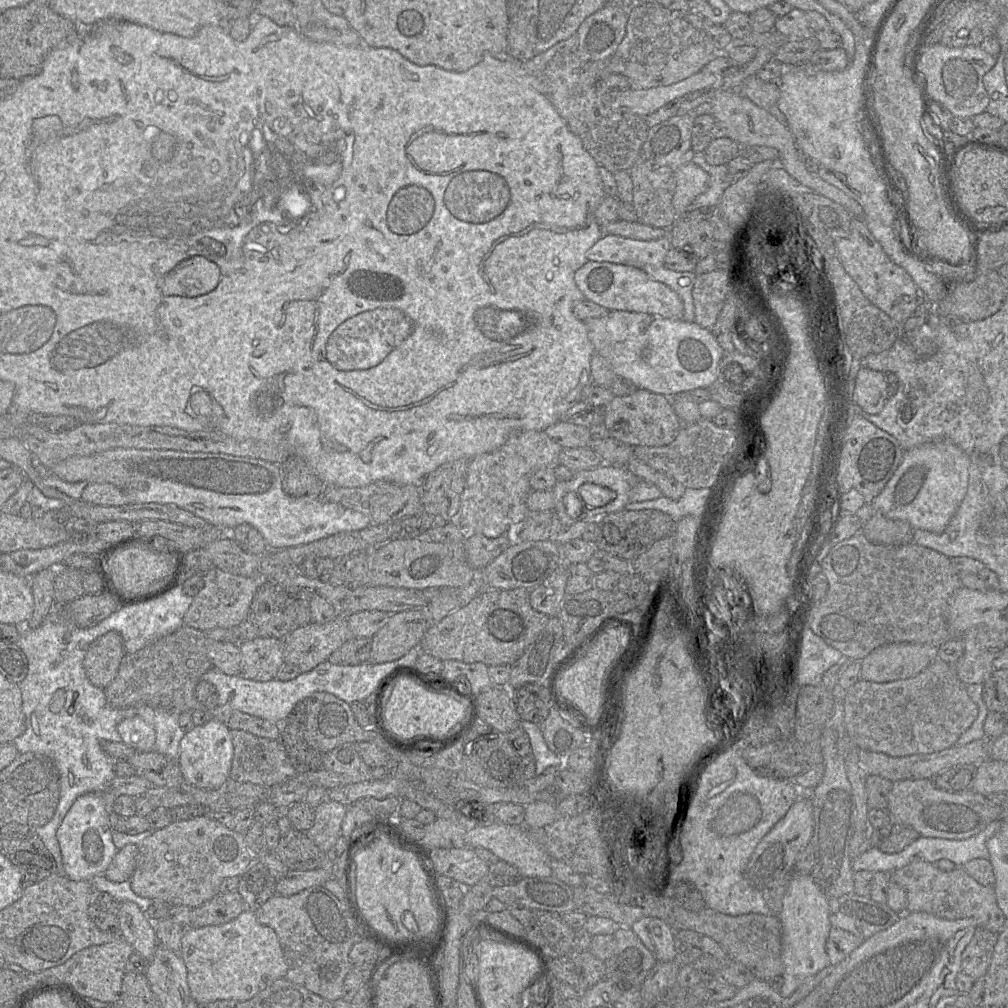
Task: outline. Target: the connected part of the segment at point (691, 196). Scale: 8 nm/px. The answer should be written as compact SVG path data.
M687 160L675 171L675 180L673 207L677 217L680 217L689 211L695 198L708 188L709 175L700 166Z

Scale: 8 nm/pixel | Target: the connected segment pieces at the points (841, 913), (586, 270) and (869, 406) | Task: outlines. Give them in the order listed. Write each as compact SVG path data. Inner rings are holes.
M855 893L828 901L829 920L833 927L848 931L861 939L885 930L898 921L901 914L886 904Z
M587 261L574 275L584 297L612 310L656 314L669 319L682 319L684 306L678 294L646 272L633 266L607 261Z
M861 367L855 379L851 401L868 414L878 414L888 399L886 388L883 372Z

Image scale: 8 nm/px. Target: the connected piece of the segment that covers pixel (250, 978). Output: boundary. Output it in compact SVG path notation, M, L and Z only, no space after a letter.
M244 910L233 920L221 925L187 927L179 952L187 970L190 997L201 1007L216 1000L247 1001L269 984L285 978L287 964L275 931L257 921L256 913Z

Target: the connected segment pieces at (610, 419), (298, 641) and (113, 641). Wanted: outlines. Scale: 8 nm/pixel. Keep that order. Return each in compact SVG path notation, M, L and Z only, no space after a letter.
M638 389L626 396L615 396L604 406L604 414L604 425L610 436L633 447L668 445L675 440L682 425L673 410L671 398L646 389Z
M338 614L324 624L310 622L296 628L282 639L284 662L297 666L301 673L309 671L328 660L334 651L351 638L353 638L353 634L349 628L347 616L344 614Z
M109 631L98 637L89 646L84 658L83 665L89 681L105 689L117 675L125 655L123 639L118 632Z

